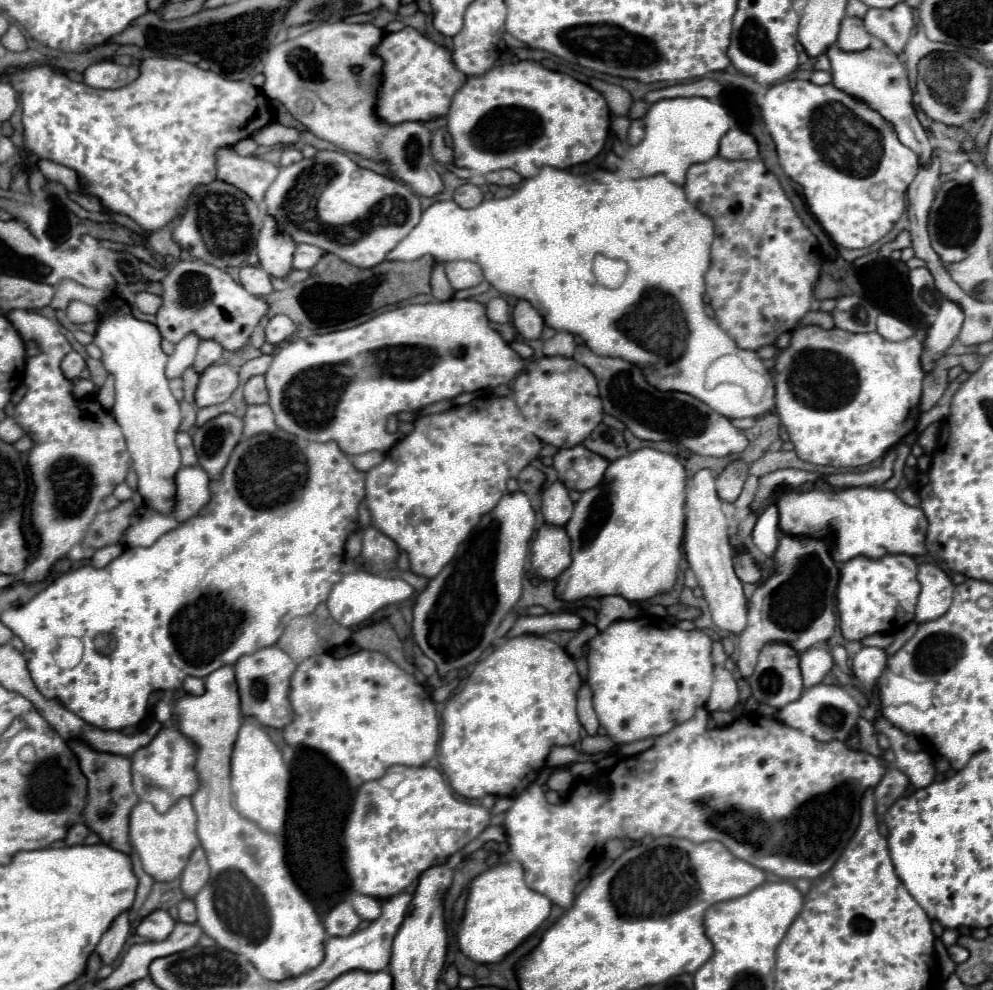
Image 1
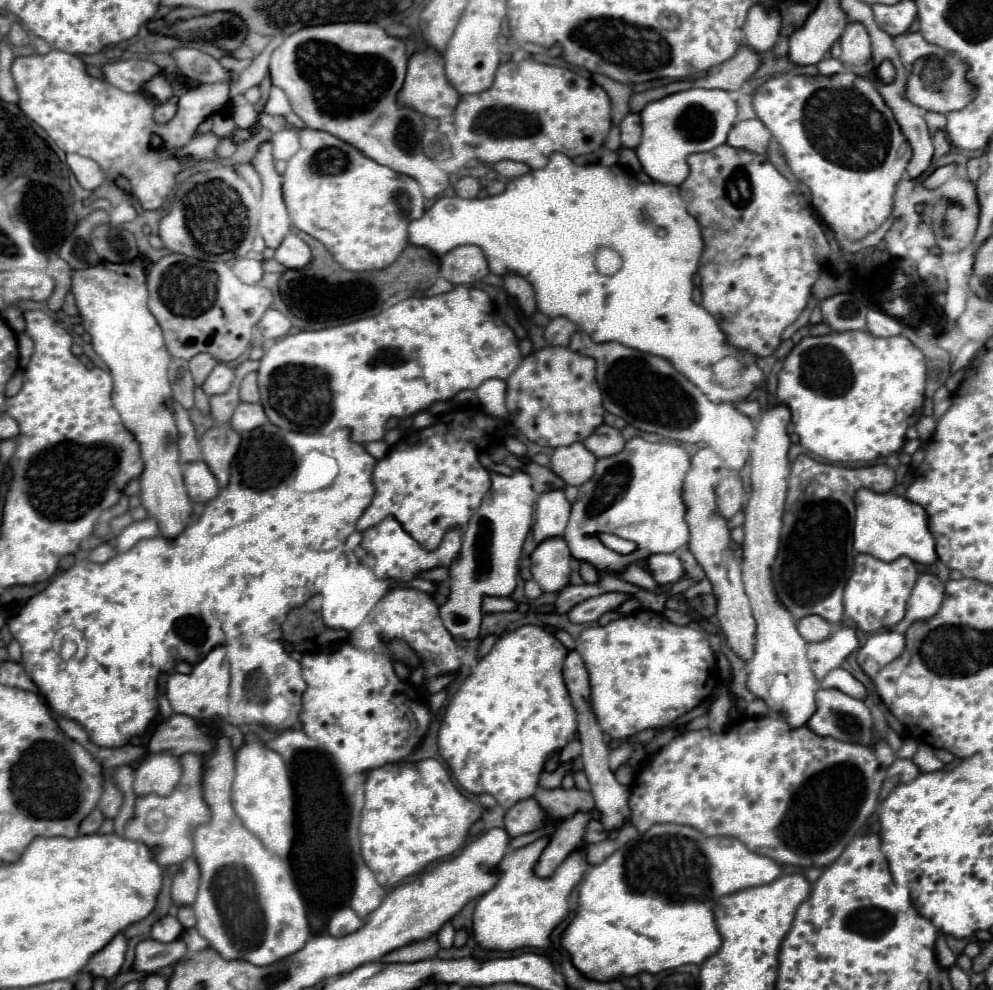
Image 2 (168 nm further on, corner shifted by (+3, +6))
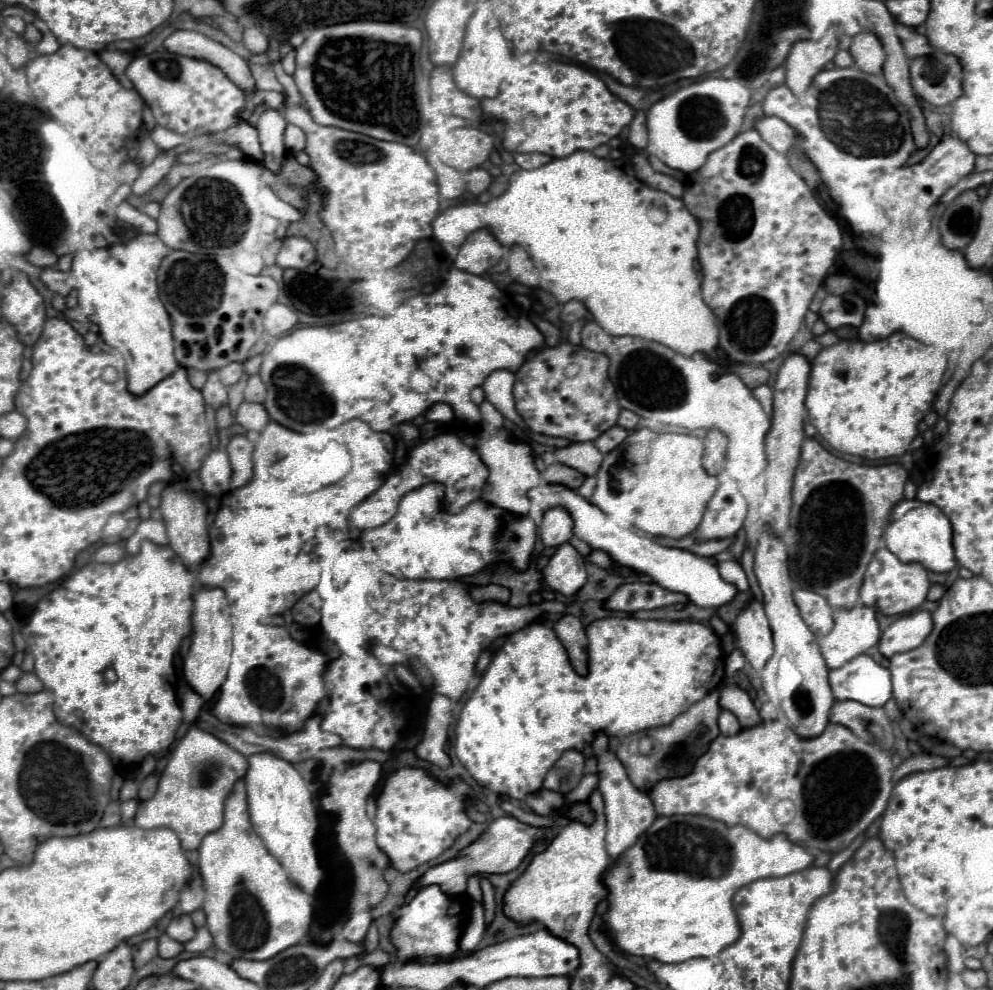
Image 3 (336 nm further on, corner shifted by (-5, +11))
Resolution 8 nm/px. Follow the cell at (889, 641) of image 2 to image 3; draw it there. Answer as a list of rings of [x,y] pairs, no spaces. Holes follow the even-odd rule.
[[[915,611],[909,615],[901,615],[883,631],[877,643],[879,653],[885,659],[889,659],[895,653],[911,651],[925,641],[925,637],[931,633],[931,627],[933,627],[931,613],[927,611]]]

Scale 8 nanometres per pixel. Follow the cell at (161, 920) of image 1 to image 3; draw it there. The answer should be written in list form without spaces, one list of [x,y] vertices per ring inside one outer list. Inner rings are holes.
[[[179,915],[179,917],[175,917],[175,919],[169,923],[169,927],[167,927],[165,933],[167,933],[169,937],[173,937],[175,941],[187,943],[187,941],[193,939],[193,935],[195,935],[195,925],[193,925],[193,921],[191,921],[189,915]]]

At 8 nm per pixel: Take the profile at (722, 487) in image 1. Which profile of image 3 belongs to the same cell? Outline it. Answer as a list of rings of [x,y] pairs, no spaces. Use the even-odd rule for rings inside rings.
[[[723,481],[715,495],[711,497],[703,521],[699,525],[697,537],[707,539],[725,539],[733,537],[743,525],[747,515],[747,499],[741,495],[737,481]]]

